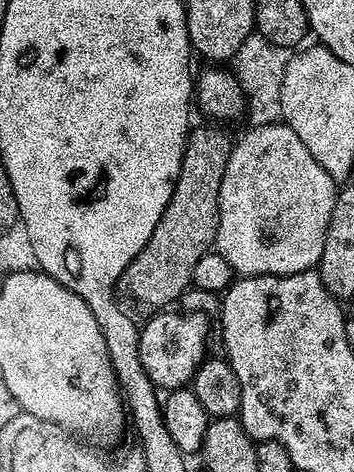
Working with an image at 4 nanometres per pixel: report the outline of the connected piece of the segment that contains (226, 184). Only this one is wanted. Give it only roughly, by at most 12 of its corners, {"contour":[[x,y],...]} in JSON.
{"contour":[[285,123],[248,128],[216,251],[244,277],[317,266],[336,180]]}

